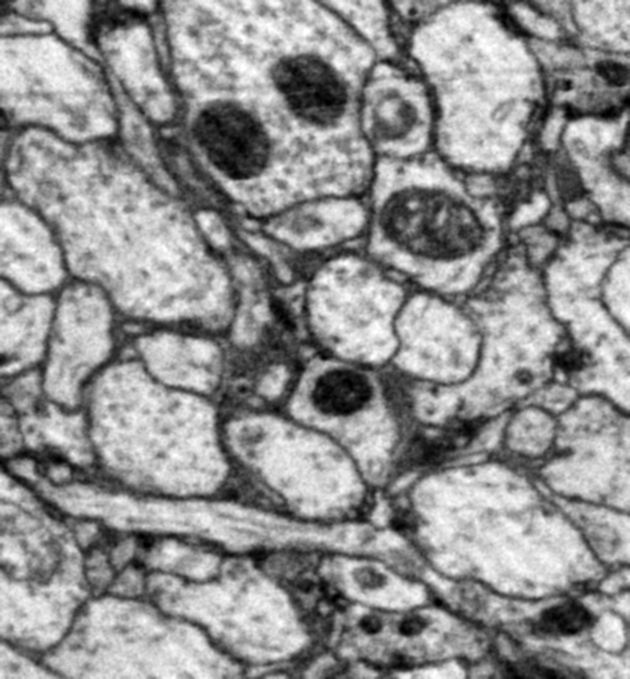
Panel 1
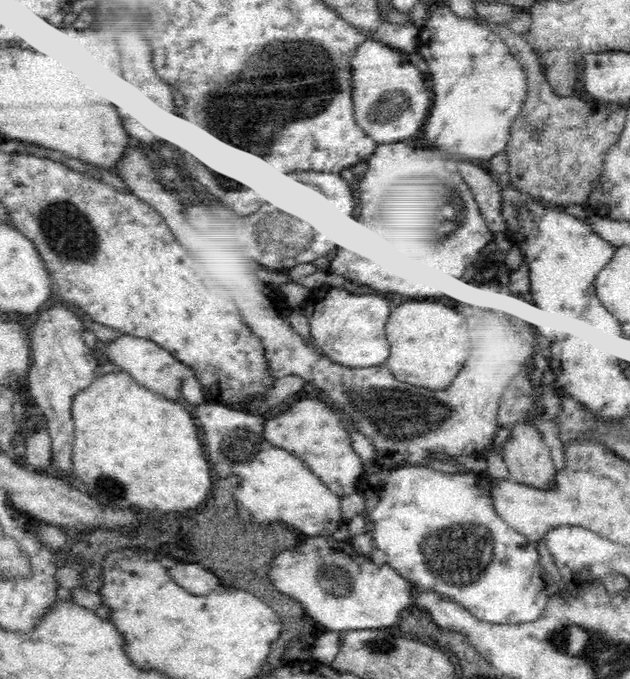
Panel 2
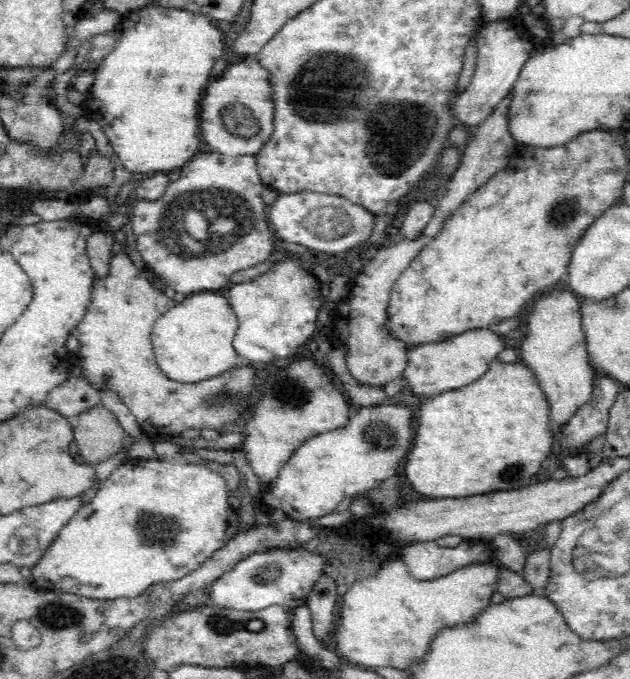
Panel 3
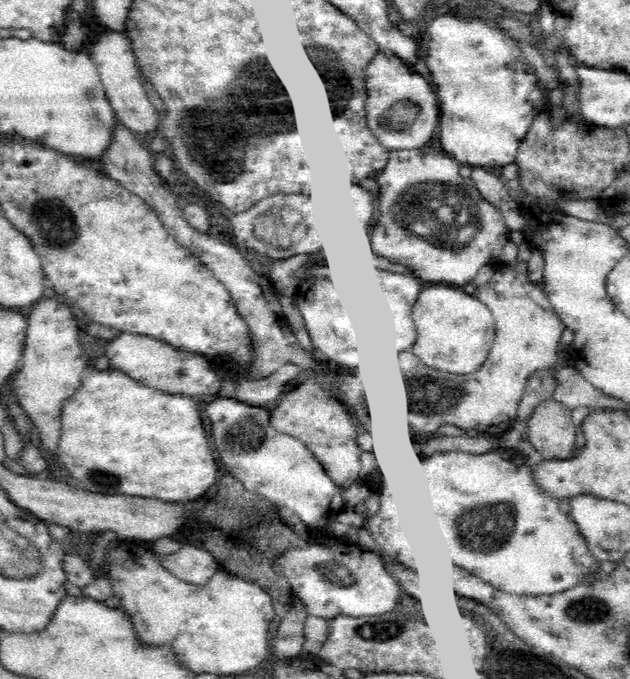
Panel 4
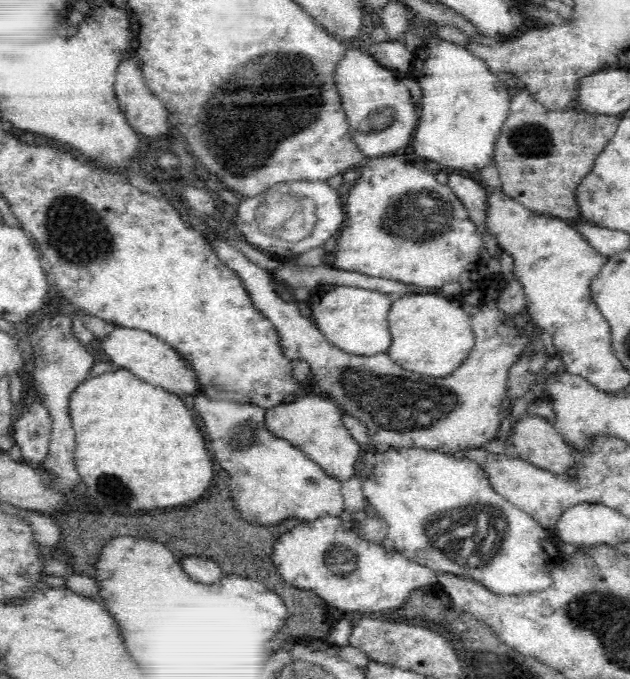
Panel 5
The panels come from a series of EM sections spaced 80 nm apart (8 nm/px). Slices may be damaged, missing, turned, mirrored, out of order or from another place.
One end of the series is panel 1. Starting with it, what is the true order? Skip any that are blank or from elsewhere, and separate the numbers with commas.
1, 3, 4, 2, 5

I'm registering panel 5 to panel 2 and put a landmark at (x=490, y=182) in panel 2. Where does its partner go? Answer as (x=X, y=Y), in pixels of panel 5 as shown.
(x=485, y=192)

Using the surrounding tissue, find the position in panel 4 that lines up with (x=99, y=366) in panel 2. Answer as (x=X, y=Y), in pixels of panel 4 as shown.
(x=86, y=367)

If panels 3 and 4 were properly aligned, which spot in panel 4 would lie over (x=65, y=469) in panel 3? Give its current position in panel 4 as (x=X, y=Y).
(x=582, y=463)

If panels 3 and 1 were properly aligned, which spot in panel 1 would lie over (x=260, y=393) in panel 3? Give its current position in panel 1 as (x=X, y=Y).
(x=369, y=393)

